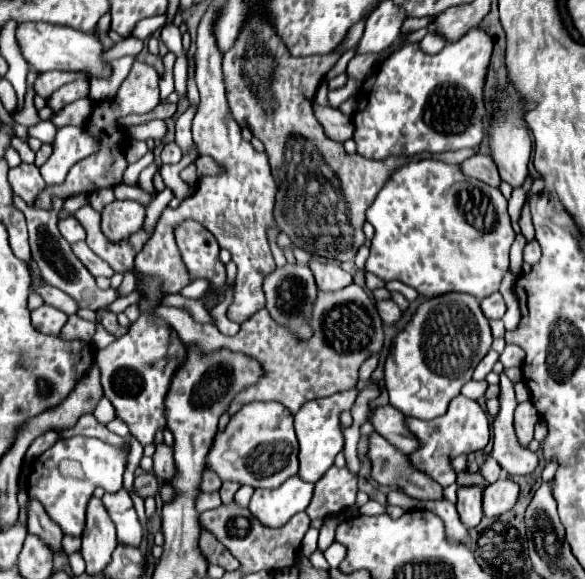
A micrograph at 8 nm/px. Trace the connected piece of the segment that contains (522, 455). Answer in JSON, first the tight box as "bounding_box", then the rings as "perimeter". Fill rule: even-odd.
{"bounding_box":[491,374,537,474],"perimeter":[[[500,374],[499,402],[501,410],[493,420],[493,452],[491,456],[507,474],[531,474],[537,466],[537,454],[517,442],[513,430],[513,410],[517,406],[513,384],[507,376]]]}

